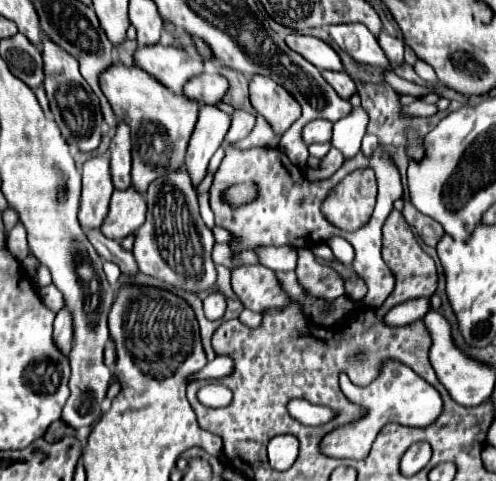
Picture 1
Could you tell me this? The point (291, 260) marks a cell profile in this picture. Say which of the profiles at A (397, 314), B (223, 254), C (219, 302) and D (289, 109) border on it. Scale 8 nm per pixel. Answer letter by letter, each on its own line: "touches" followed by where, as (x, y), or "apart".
A: apart
B: touches (257, 255)
C: apart
D: apart

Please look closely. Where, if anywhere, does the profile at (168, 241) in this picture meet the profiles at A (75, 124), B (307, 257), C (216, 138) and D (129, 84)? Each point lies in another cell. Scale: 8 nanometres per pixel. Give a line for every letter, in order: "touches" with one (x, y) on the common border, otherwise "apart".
A: apart
B: apart
C: touches (189, 177)
D: touches (162, 175)

